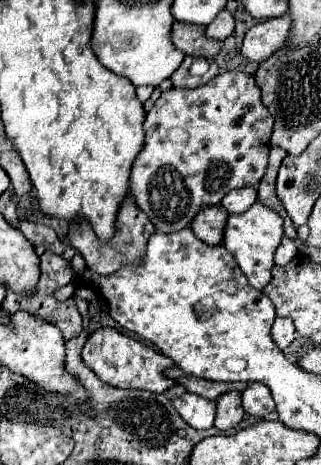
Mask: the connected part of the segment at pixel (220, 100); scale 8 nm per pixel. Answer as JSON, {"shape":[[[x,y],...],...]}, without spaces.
{"shape":[[[230,71],[230,73],[216,75],[216,77],[212,79],[212,83],[208,83],[208,85],[204,85],[204,87],[196,87],[196,89],[188,89],[188,91],[182,91],[182,89],[174,89],[174,87],[172,87],[170,91],[164,91],[164,93],[160,95],[160,99],[154,103],[152,111],[146,113],[146,119],[144,119],[146,143],[144,143],[140,155],[134,159],[134,165],[132,165],[130,193],[134,195],[136,205],[148,215],[148,219],[154,223],[156,231],[160,231],[160,233],[172,233],[172,231],[180,231],[180,229],[188,227],[200,207],[204,207],[204,205],[218,205],[228,191],[238,189],[238,187],[258,187],[258,183],[260,183],[260,179],[262,179],[262,175],[264,175],[266,163],[268,163],[272,125],[274,125],[274,119],[272,119],[272,115],[268,113],[268,109],[266,109],[266,107],[262,105],[262,101],[260,101],[260,89],[256,91],[256,81],[254,81],[254,77],[252,77],[252,75],[246,75],[246,73],[240,73],[240,71]]]}

